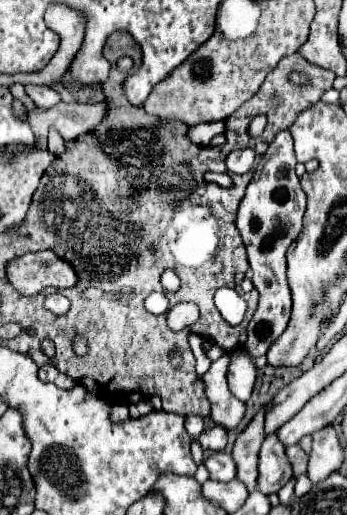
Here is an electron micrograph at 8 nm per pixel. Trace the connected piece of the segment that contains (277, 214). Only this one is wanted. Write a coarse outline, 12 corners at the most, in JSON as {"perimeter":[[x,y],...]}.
{"perimeter":[[279,132],[237,212],[259,306],[245,348],[263,356],[289,322],[285,252],[307,198]]}

